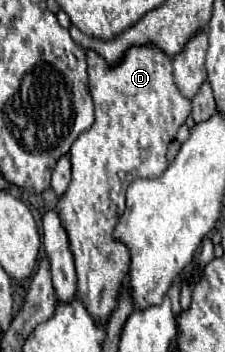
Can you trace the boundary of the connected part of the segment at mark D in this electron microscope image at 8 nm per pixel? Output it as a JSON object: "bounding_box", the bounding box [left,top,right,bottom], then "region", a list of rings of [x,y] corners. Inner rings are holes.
{"bounding_box":[57,44,191,318],"region":[[[153,44],[131,46],[121,62],[113,66],[107,64],[105,58],[95,50],[87,50],[87,66],[89,92],[95,106],[95,122],[89,130],[79,134],[69,150],[73,178],[67,192],[61,196],[57,210],[71,238],[71,252],[75,254],[77,268],[77,290],[79,294],[83,294],[83,302],[87,302],[87,310],[91,310],[91,314],[103,314],[103,318],[109,318],[131,262],[129,248],[123,242],[115,240],[115,226],[125,210],[125,192],[133,178],[157,178],[159,174],[163,174],[163,170],[167,168],[167,148],[175,138],[179,126],[191,114],[191,100],[185,98],[173,82],[171,56],[167,56]]]}

